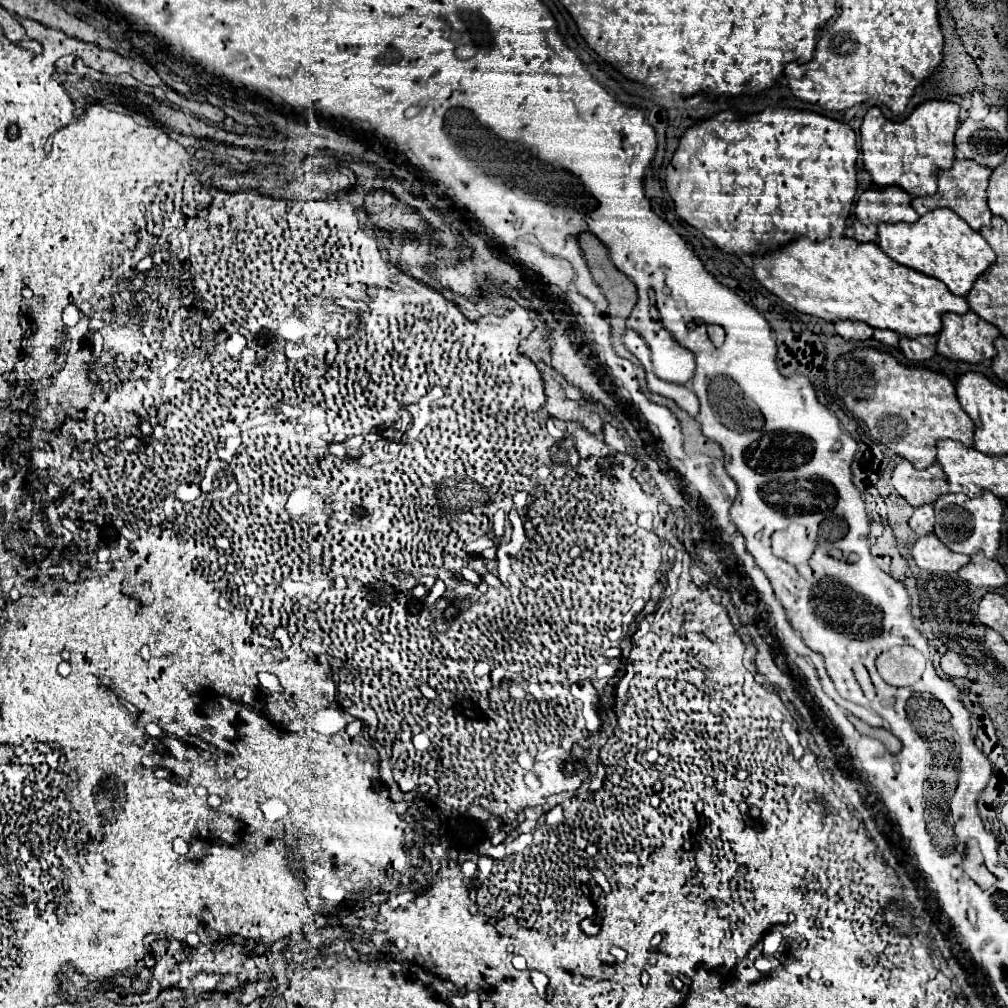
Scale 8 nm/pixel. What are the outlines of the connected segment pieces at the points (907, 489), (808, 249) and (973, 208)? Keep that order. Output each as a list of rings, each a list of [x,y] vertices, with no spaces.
[[[898,460],[892,472],[892,486],[914,508],[934,504],[940,496],[950,492],[946,474],[938,462],[926,470],[918,470],[908,460]]]
[[[798,238],[790,244],[786,244],[784,250],[770,252],[768,256],[754,258],[754,274],[758,282],[790,304],[794,310],[810,316],[818,316],[826,322],[836,320],[852,320],[852,322],[864,322],[872,328],[888,328],[894,330],[898,336],[906,338],[918,338],[918,336],[936,336],[942,330],[942,314],[954,312],[954,314],[966,314],[970,310],[966,298],[954,296],[948,292],[946,284],[924,276],[922,272],[912,272],[894,260],[888,260],[884,252],[876,244],[860,244],[858,240],[824,240],[824,242],[812,242],[808,238]]]
[[[958,158],[956,164],[950,168],[950,172],[940,172],[936,194],[926,196],[926,198],[924,196],[922,198],[912,198],[912,208],[920,216],[924,216],[926,212],[936,210],[936,208],[950,208],[962,220],[966,220],[972,230],[980,230],[982,226],[988,226],[990,218],[992,218],[992,212],[990,212],[988,202],[986,202],[986,188],[988,188],[990,174],[992,174],[990,168],[984,168],[984,166],[976,164],[974,160]]]

